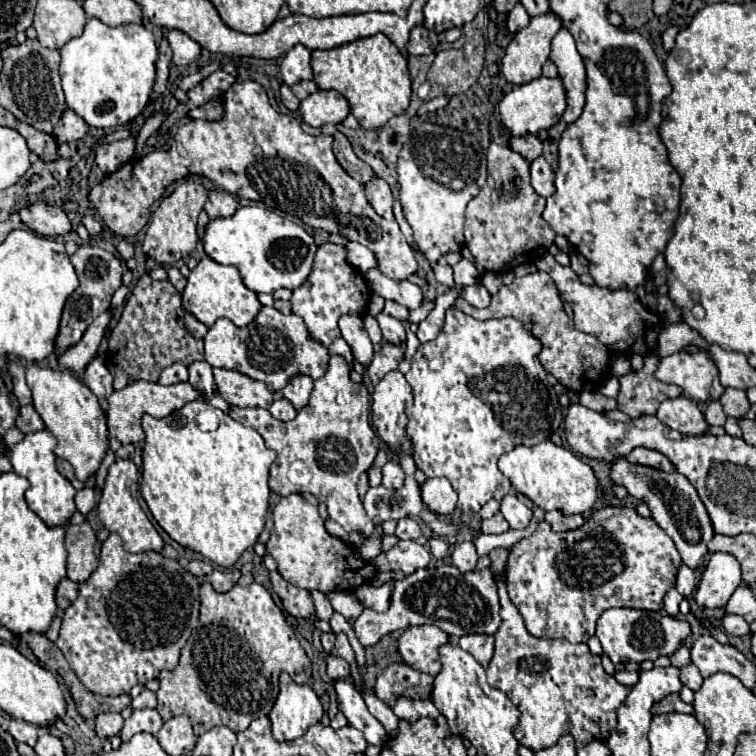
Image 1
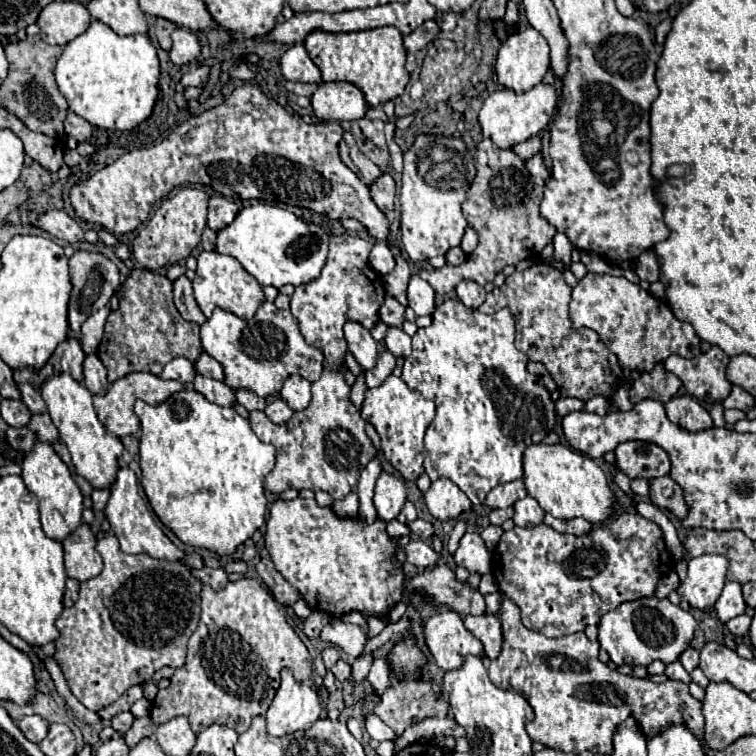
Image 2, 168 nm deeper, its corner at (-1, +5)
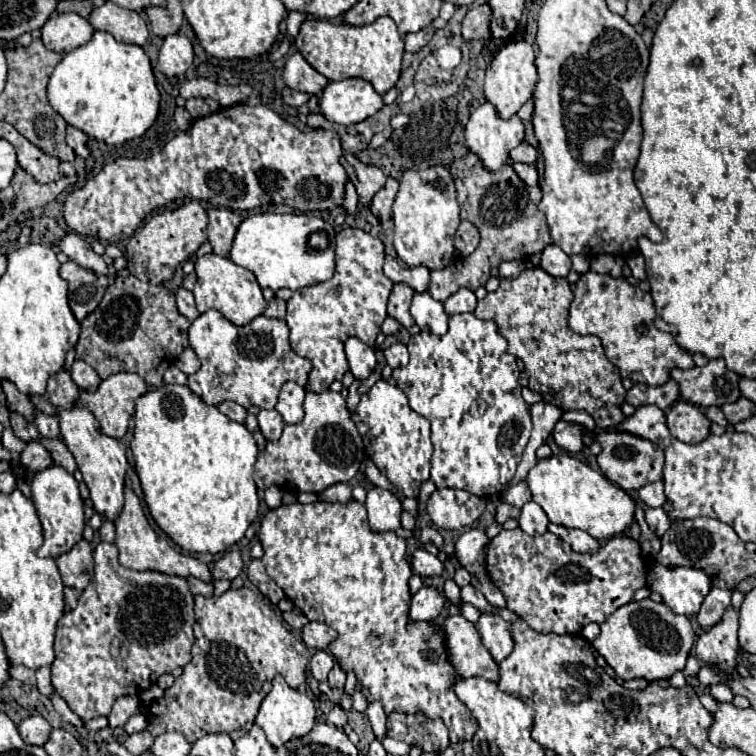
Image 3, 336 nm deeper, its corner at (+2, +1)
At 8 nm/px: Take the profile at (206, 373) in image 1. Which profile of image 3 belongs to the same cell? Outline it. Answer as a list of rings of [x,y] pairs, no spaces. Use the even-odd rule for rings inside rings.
[[[226,400],[226,402],[220,402],[216,408],[218,408],[222,414],[226,414],[228,418],[232,418],[232,420],[236,420],[236,422],[244,424],[244,418],[246,418],[246,408],[242,408],[240,404]]]

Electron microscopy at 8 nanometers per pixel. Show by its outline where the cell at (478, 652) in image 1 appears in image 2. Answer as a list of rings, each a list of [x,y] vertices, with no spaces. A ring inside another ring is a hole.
[[[483,614],[483,616],[467,616],[465,628],[483,642],[485,654],[489,660],[495,660],[501,652],[503,636],[501,636],[501,620],[495,614]]]

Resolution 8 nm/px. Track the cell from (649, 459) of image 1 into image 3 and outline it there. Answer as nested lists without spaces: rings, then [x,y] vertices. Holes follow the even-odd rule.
[[[602,432],[596,434],[596,440],[602,444],[602,452],[598,454],[598,466],[610,482],[622,486],[624,490],[638,490],[648,482],[662,480],[664,452],[654,442],[626,432]]]

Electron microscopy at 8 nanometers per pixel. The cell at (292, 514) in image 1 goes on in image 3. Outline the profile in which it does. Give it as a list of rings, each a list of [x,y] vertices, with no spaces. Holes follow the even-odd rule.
[[[352,500],[348,504],[284,504],[270,510],[260,528],[260,544],[264,548],[262,562],[266,572],[284,590],[286,598],[304,612],[308,620],[318,620],[332,626],[340,636],[328,646],[342,670],[354,670],[368,702],[380,698],[386,712],[422,712],[428,718],[442,718],[450,730],[450,742],[470,740],[476,732],[476,722],[470,710],[456,698],[452,682],[456,672],[446,660],[444,632],[430,622],[410,622],[410,564],[406,560],[406,540],[394,532],[372,532],[366,520],[364,504]]]

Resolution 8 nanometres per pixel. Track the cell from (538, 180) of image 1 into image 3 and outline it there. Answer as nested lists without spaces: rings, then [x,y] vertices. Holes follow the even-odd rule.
[[[512,164],[516,174],[528,184],[528,186],[534,186],[538,184],[538,172],[536,172],[536,166],[532,164]]]

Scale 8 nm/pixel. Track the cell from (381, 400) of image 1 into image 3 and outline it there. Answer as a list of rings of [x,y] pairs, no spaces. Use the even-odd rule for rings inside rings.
[[[378,380],[370,392],[360,398],[356,412],[352,414],[352,422],[362,434],[366,452],[378,470],[406,498],[416,498],[420,484],[430,478],[430,422],[410,408],[406,394],[398,386],[386,380]]]

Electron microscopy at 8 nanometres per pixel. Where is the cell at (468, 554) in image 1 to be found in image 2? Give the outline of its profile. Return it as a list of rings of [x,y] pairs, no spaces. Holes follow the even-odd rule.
[[[475,532],[463,534],[459,548],[453,554],[453,558],[455,558],[457,566],[467,568],[469,572],[475,572],[475,574],[481,574],[481,576],[491,572],[491,552],[487,550],[483,538]]]

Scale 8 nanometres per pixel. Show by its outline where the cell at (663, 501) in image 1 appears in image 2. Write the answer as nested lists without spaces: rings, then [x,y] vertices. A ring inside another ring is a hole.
[[[663,476],[663,478],[653,480],[651,500],[659,508],[665,508],[665,510],[673,512],[675,516],[683,516],[685,514],[685,502],[683,502],[681,490],[679,490],[679,486],[669,476]]]

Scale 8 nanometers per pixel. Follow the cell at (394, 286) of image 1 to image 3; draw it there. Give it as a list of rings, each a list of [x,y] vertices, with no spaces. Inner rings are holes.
[[[414,292],[410,314],[420,330],[428,330],[432,334],[444,334],[448,330],[448,314],[444,312],[444,306],[428,292]]]

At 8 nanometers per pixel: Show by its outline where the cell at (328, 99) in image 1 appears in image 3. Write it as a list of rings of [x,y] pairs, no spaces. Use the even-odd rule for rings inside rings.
[[[348,78],[330,82],[318,96],[320,114],[336,124],[356,124],[376,114],[384,104],[370,82]]]

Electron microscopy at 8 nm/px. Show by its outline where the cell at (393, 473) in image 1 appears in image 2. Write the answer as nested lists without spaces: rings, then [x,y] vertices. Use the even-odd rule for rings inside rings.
[[[381,472],[377,486],[375,486],[375,496],[373,496],[373,506],[377,510],[377,516],[381,520],[395,520],[407,500],[407,488],[405,484],[395,476]]]

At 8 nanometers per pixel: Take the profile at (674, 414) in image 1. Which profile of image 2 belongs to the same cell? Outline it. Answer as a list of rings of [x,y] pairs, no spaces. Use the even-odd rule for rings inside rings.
[[[687,394],[675,396],[671,398],[671,402],[665,404],[665,410],[667,410],[667,418],[687,432],[713,428],[713,420],[709,412],[693,396],[687,396]]]

